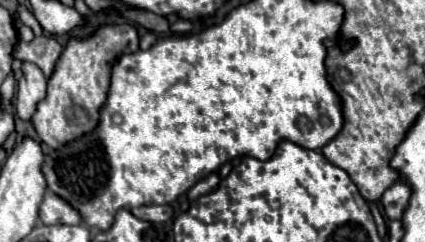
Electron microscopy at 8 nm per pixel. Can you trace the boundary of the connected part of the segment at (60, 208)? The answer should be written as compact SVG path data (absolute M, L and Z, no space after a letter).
M45 192L41 208L39 208L39 218L43 224L81 224L83 220L79 218L79 214L75 214L75 210L71 210L71 206L67 206L67 202L63 202L61 198L55 198L55 194Z

